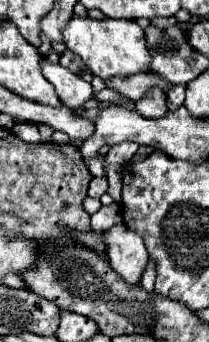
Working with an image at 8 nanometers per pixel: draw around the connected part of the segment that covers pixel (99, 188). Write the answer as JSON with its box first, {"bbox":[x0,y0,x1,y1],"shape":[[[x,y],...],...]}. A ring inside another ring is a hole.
{"bbox":[87,177,107,199],"shape":[[[95,177],[95,179],[91,181],[91,185],[89,185],[87,195],[89,195],[89,197],[97,197],[97,199],[99,199],[105,191],[107,191],[107,179],[105,179],[105,177]]]}

